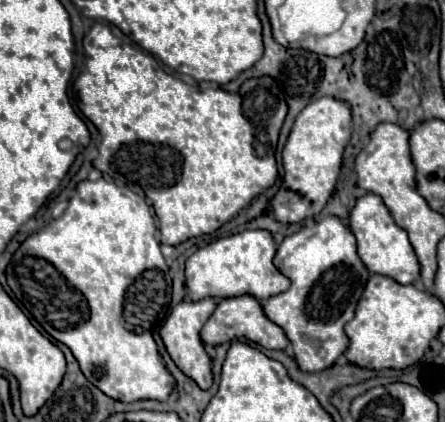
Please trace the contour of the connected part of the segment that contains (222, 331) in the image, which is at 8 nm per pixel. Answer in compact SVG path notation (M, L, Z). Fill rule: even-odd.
M238 296L238 298L218 300L214 314L208 318L208 322L204 324L204 328L200 332L200 338L206 346L218 346L218 344L224 344L224 342L240 340L240 338L250 340L250 342L260 344L262 348L270 348L270 350L284 350L290 344L284 330L264 316L260 302L254 300L252 296Z

